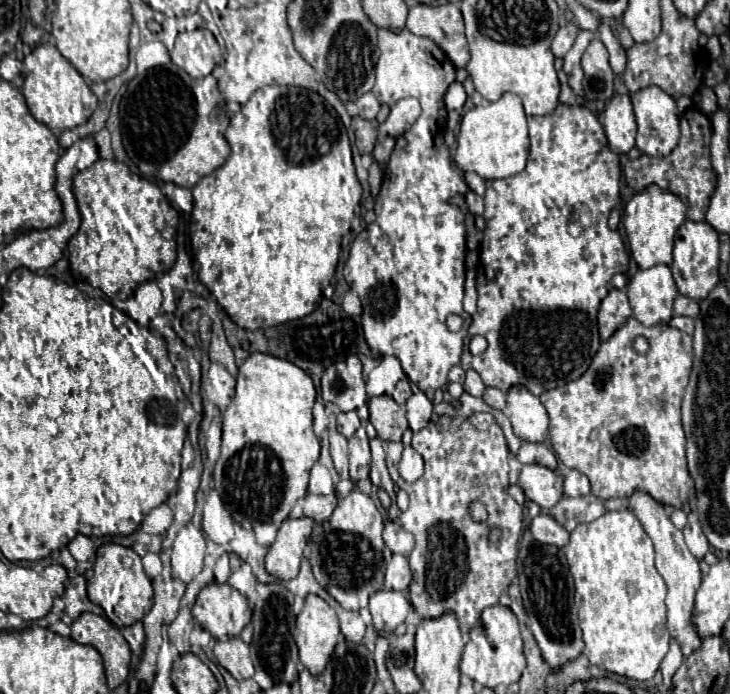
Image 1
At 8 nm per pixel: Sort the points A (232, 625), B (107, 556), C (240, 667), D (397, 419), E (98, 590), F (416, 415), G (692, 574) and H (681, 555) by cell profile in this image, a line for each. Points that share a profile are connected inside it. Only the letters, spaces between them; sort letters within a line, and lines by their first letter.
A
B E
C
D
F
G H

